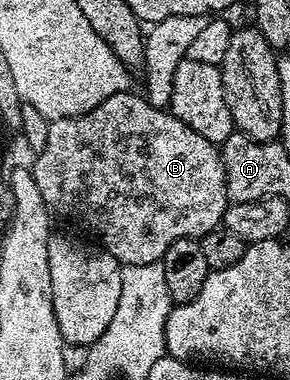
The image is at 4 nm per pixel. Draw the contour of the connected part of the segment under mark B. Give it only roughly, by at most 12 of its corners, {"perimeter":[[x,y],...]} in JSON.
{"perimeter":[[140,92],[52,118],[50,214],[122,265],[231,204],[220,148]]}

